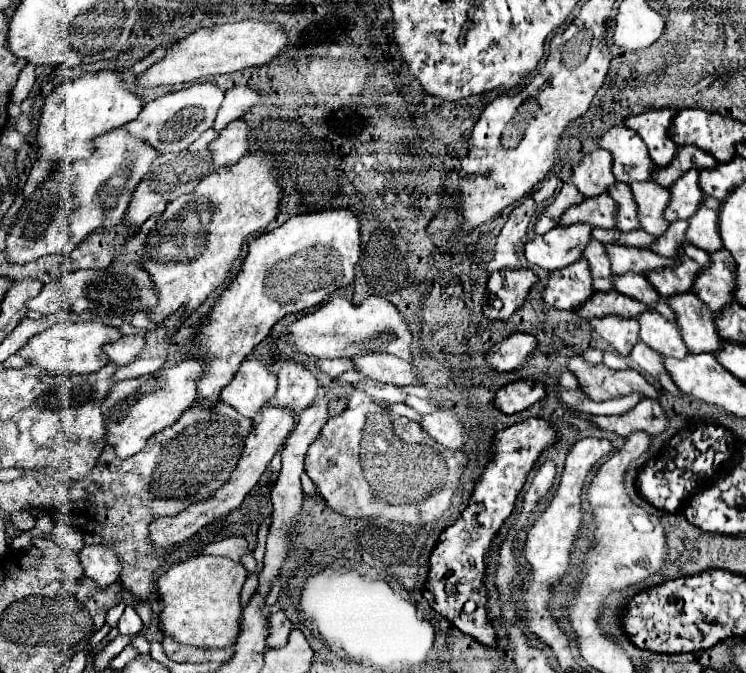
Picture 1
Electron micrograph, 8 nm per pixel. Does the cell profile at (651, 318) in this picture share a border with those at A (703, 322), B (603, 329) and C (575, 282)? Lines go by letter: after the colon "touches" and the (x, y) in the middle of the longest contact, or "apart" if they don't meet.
A: touches (681, 337)
B: touches (638, 328)
C: apart

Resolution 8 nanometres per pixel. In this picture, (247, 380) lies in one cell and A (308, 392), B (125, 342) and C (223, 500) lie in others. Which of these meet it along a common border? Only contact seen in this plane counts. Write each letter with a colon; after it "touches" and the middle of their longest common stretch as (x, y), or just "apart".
A: touches (275, 391)
B: apart
C: touches (259, 411)

